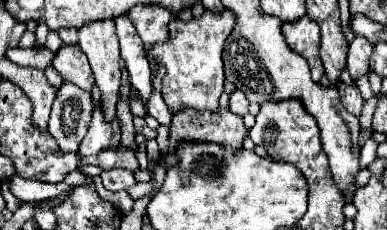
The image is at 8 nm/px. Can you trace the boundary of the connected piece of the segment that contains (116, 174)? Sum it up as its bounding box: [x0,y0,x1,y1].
[101,168,137,190]

